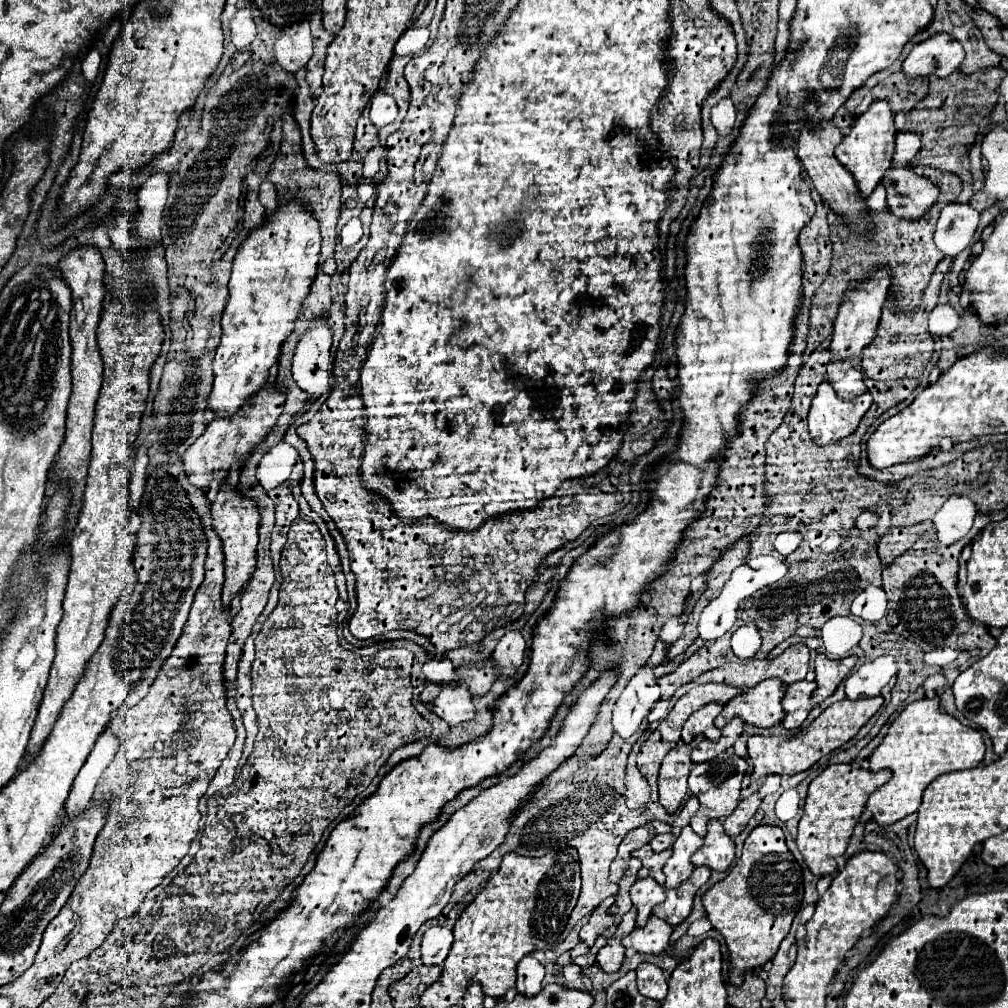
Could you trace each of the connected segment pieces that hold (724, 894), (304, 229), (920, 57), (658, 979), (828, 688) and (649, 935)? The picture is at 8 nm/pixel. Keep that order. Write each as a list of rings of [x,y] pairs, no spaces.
[[[756,826],[742,848],[742,856],[730,874],[714,884],[702,904],[712,926],[724,936],[730,952],[730,982],[740,986],[744,974],[774,958],[780,942],[788,936],[804,894],[802,868],[784,842],[778,826]]]
[[[298,200],[280,206],[272,218],[266,218],[266,222],[260,228],[254,228],[242,242],[232,266],[232,278],[228,284],[230,298],[222,316],[222,340],[214,358],[214,386],[208,396],[208,410],[214,412],[214,416],[234,416],[234,412],[238,412],[238,408],[256,396],[268,382],[270,368],[278,364],[282,344],[294,332],[294,322],[302,312],[302,300],[310,294],[310,286],[318,274],[320,242],[318,220]]]
[[[934,34],[928,40],[916,44],[902,64],[906,78],[922,76],[950,76],[964,58],[964,48],[948,34]]]
[[[640,964],[638,970],[638,990],[642,996],[662,1002],[668,994],[668,982],[664,978],[664,972],[654,964]]]
[[[818,654],[816,656],[816,684],[818,684],[818,688],[812,694],[814,702],[820,704],[828,696],[832,696],[834,690],[838,688],[838,684],[854,668],[854,664],[856,664],[856,656],[848,656],[842,660],[828,660],[824,654]]]
[[[650,916],[648,924],[644,928],[634,928],[632,934],[628,934],[622,944],[626,948],[634,948],[636,952],[642,954],[660,954],[666,950],[668,942],[670,942],[670,934],[672,934],[672,926],[666,924],[664,920]]]

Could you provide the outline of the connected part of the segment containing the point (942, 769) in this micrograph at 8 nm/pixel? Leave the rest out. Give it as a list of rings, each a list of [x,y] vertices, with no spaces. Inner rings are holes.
[[[922,698],[910,702],[890,724],[886,738],[870,756],[870,770],[890,768],[894,774],[882,788],[870,794],[866,808],[872,810],[874,820],[880,826],[894,824],[904,816],[918,812],[922,792],[932,780],[946,772],[976,768],[984,760],[984,752],[986,746],[982,734],[974,728],[960,724],[954,716],[946,714],[940,708],[938,698]]]

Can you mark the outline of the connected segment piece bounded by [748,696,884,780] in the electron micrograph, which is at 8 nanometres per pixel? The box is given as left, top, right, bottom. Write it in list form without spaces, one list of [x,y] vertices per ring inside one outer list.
[[[882,696],[876,698],[862,698],[858,702],[850,702],[848,698],[832,704],[826,708],[810,726],[802,728],[796,736],[750,736],[748,738],[748,756],[754,764],[752,780],[758,780],[762,776],[778,774],[778,776],[792,776],[798,772],[808,770],[812,764],[816,764],[822,756],[830,754],[832,750],[838,750],[848,740],[852,740],[858,730],[878,712],[878,708],[884,704]]]

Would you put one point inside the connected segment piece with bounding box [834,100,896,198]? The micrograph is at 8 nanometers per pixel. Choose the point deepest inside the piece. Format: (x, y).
(867, 151)

